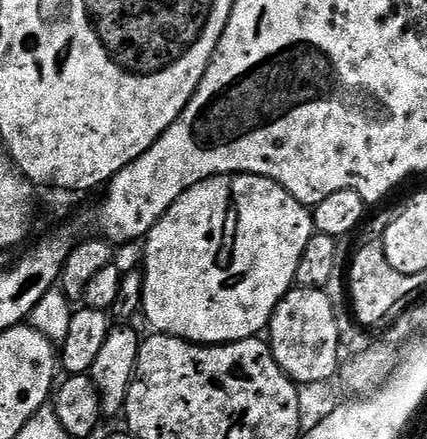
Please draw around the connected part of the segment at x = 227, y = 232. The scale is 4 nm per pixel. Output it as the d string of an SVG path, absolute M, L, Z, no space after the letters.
M217 174L214 178L203 180L175 200L171 208L149 229L143 239L145 245L145 287L141 290L141 306L145 309L145 318L153 325L152 329L159 334L169 334L172 338L181 338L184 342L202 346L219 346L226 342L238 342L248 338L256 338L268 327L271 316L281 299L294 289L297 281L299 260L303 256L303 248L307 248L307 240L315 233L313 216L310 207L303 205L291 192L287 192L275 180L267 180L254 174Z

